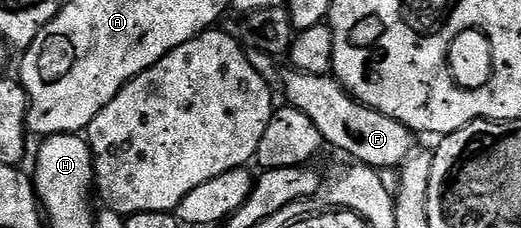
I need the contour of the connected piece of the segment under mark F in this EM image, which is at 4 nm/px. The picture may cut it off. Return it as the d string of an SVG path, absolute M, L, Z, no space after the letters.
M288 70L281 79L281 91L287 94L286 102L301 109L321 133L328 148L336 147L352 155L356 164L364 167L398 168L413 150L413 133L401 121L389 117L372 107L366 107L339 86L339 80L331 75L307 75L304 71Z

